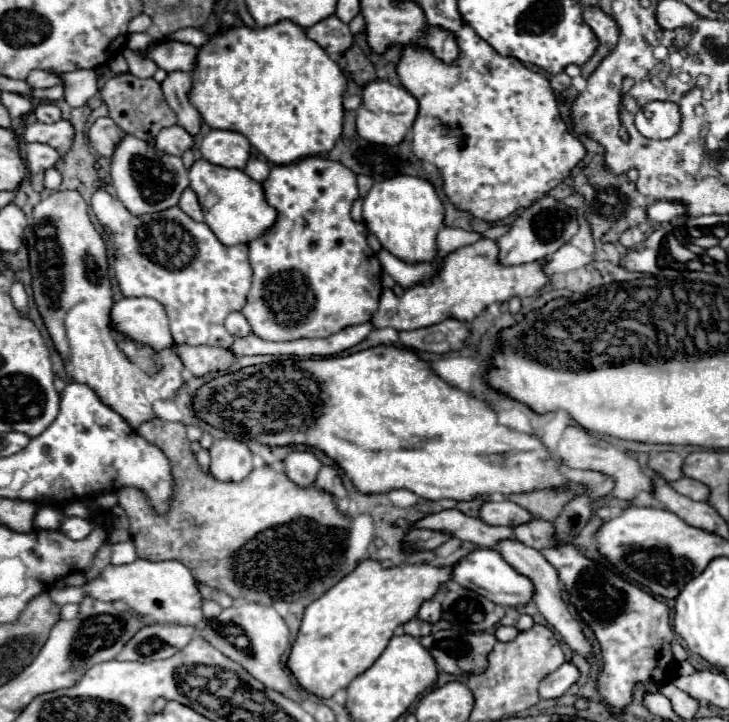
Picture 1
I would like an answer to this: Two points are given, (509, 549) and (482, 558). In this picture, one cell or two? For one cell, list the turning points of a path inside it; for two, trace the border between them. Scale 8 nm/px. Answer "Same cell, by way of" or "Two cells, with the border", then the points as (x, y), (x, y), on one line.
Two cells, with the border (494, 547), (514, 570), (517, 570), (522, 576), (526, 576), (526, 578), (532, 581), (534, 593), (531, 601)

